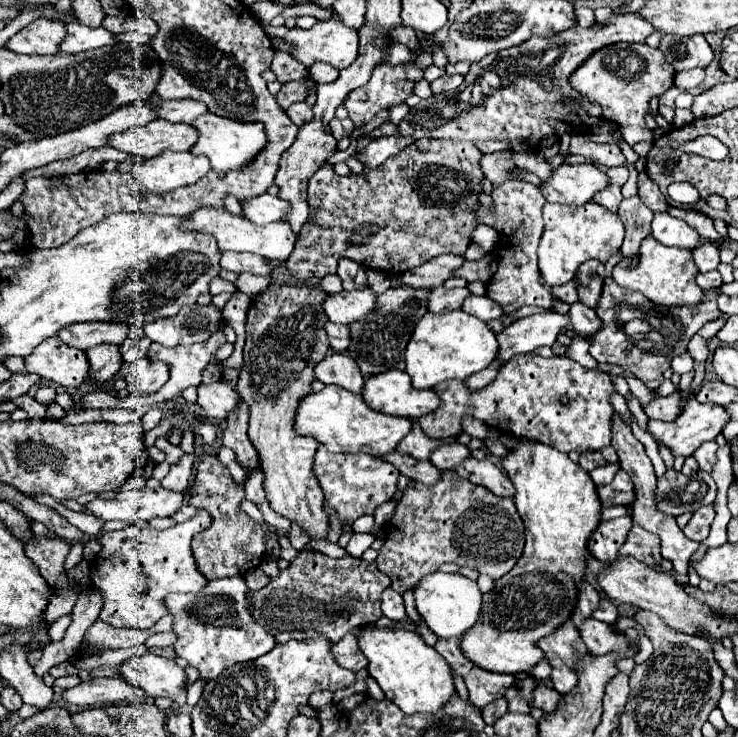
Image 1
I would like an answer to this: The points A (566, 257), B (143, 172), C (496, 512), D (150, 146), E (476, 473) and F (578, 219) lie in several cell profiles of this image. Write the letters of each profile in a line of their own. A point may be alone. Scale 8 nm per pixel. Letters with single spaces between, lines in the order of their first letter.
A F
B
C
D
E

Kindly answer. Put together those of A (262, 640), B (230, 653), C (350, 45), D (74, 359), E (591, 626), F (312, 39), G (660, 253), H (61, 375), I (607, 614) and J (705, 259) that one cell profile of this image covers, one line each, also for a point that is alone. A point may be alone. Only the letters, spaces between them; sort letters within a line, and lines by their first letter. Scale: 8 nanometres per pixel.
A B
C F
D H
E
G
I
J

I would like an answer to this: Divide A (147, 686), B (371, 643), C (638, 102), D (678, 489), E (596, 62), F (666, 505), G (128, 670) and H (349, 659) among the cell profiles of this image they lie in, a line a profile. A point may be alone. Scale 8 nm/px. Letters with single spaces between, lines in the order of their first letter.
A G
B
C E
D F
H

